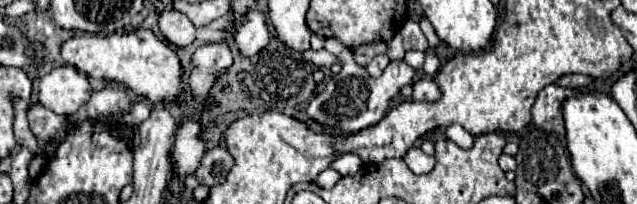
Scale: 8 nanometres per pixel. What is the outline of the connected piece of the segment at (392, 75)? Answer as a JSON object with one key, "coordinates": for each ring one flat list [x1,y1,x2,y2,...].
{"coordinates":[[327,39,325,41,325,49,333,55,339,57,339,61,343,63,343,69,337,77,333,77,327,85,325,85,325,91,317,93,313,97,313,101,309,103,309,117,323,123,323,125,329,125,329,127,337,127,345,133,355,133,359,129,365,129,369,125,375,125,387,111,387,103,391,101,393,95,399,93,401,87,405,85,411,85,413,83,413,77,417,75,417,71,413,67,409,67,405,61,391,61,383,75,373,79,367,75,367,71,363,67,359,67,355,61,353,61,353,55,351,51,337,39]]}

